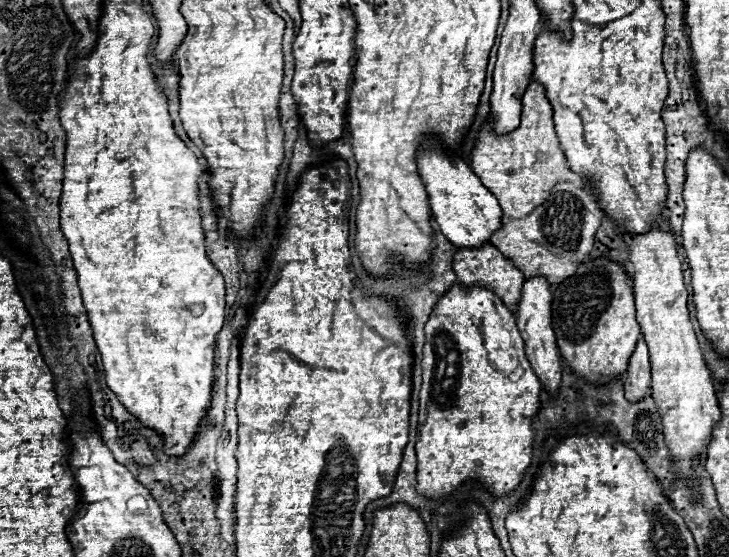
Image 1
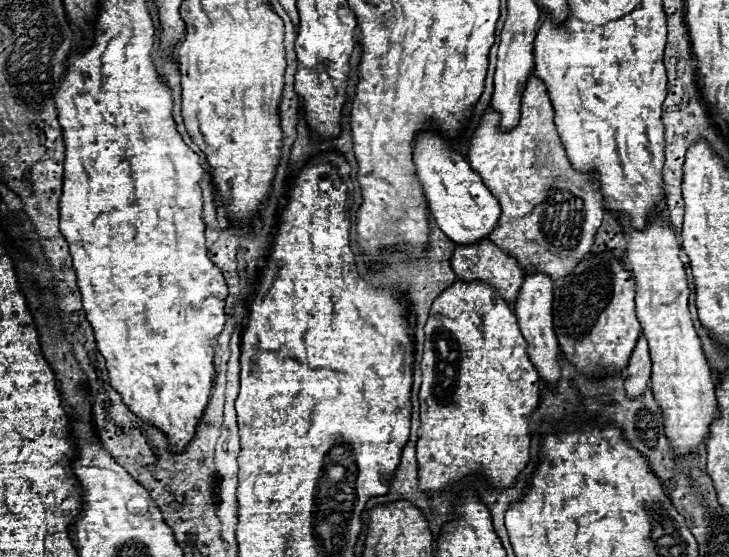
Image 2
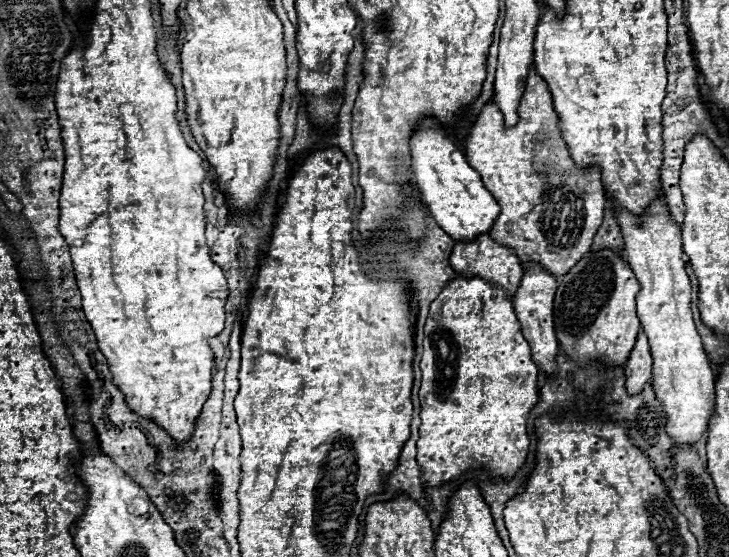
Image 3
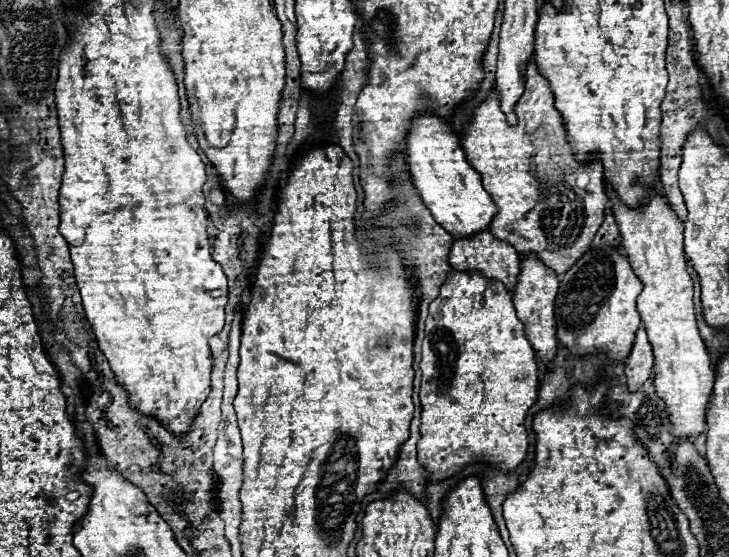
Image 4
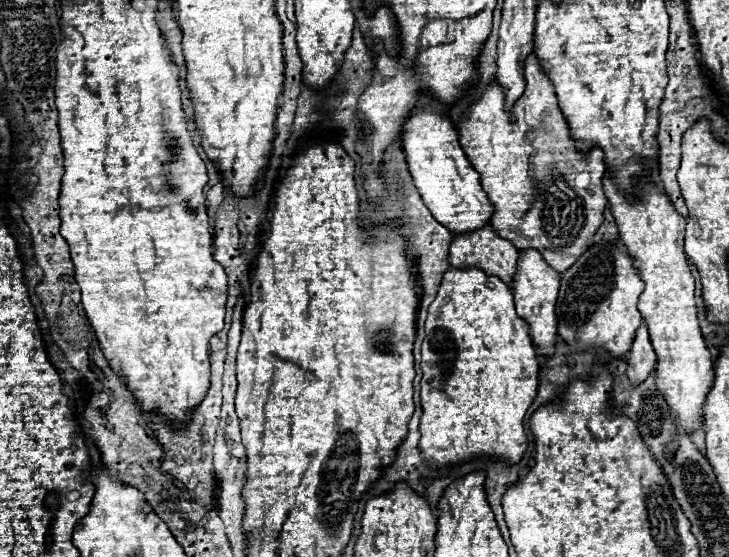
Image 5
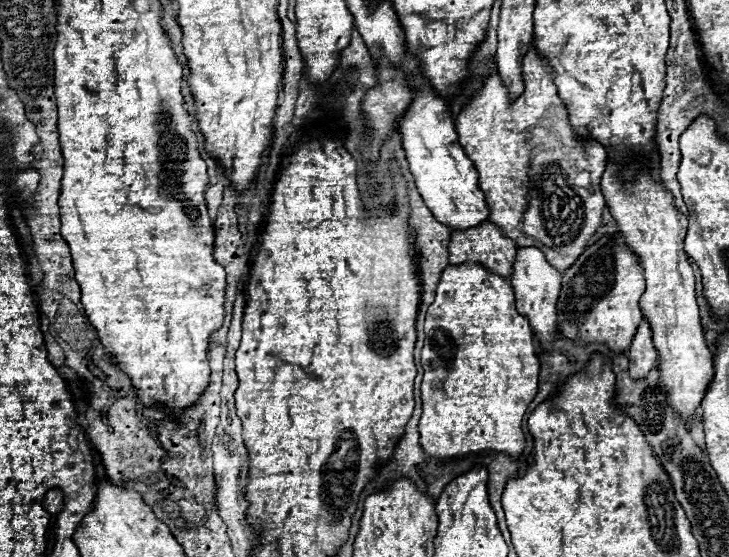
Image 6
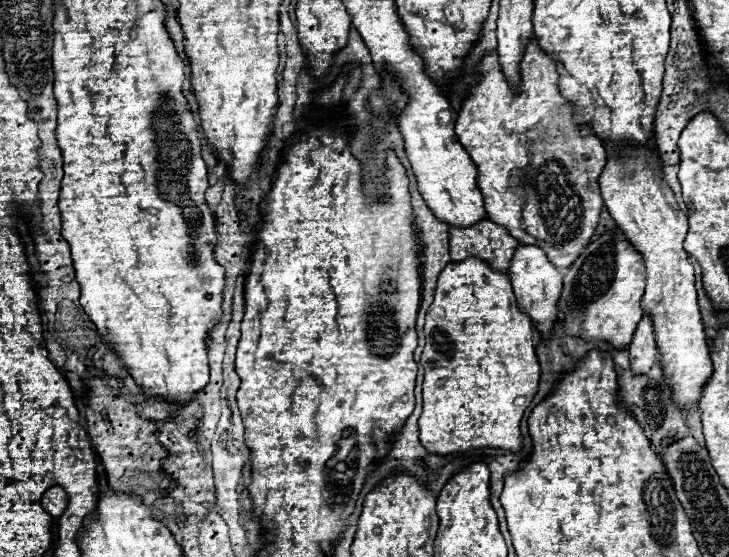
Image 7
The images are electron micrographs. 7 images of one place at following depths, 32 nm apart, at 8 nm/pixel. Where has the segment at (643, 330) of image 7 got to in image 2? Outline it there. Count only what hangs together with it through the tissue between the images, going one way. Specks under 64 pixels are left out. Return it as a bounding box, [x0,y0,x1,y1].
[624,336,650,398]

